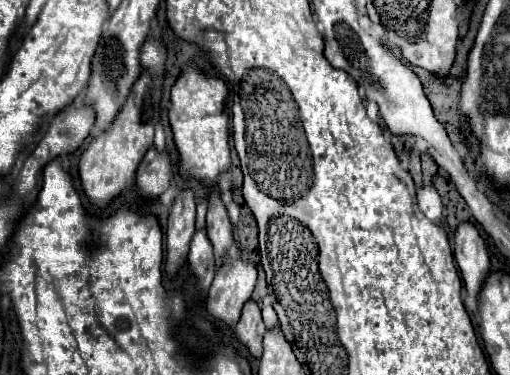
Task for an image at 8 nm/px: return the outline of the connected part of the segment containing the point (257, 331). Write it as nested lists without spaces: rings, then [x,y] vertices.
[[[247,301],[241,319],[235,325],[235,337],[239,343],[243,343],[249,349],[253,359],[261,359],[263,335],[265,335],[265,325],[261,319],[261,311],[255,301]]]

